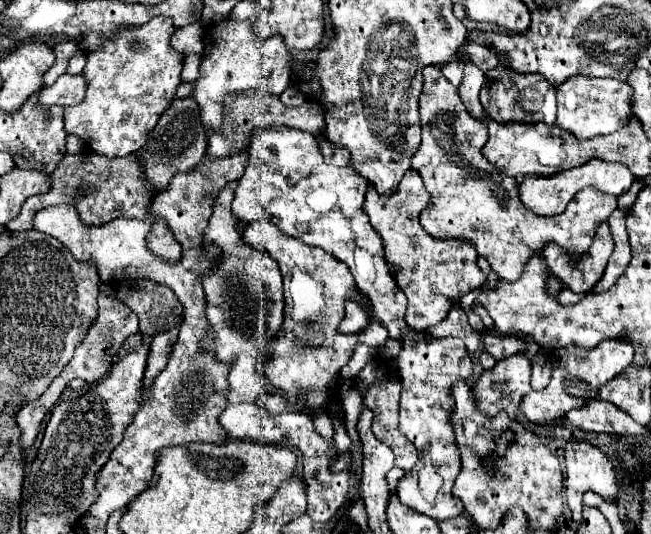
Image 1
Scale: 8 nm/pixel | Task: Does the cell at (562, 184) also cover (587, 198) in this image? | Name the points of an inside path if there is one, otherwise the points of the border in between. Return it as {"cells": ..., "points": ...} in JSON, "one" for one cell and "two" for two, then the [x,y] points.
{"cells":"two","points":[[535,213],[541,216],[561,215],[570,204],[570,201],[577,196],[578,191],[588,187],[597,189],[602,193],[615,195],[617,198]]}

